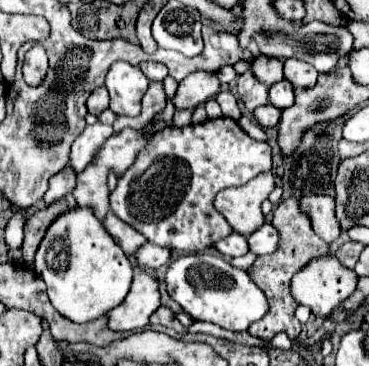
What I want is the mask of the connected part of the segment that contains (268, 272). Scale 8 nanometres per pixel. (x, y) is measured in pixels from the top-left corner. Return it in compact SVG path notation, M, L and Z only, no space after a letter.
M290 197L282 203L278 203L278 207L274 209L274 217L272 217L272 225L274 229L278 231L278 249L270 255L262 255L262 257L256 257L254 265L248 269L248 275L250 279L264 291L268 303L270 303L270 309L266 313L266 317L262 317L258 323L252 323L248 333L250 335L256 335L256 337L262 337L262 339L272 339L276 333L284 331L288 333L288 337L294 341L300 331L302 331L302 325L300 321L294 317L294 311L298 307L298 301L292 297L292 291L290 291L290 279L294 277L294 273L304 267L304 263L308 263L310 257L314 255L322 255L322 253L328 253L328 245L318 237L314 235L312 227L310 227L310 221L308 217L298 209L298 199Z

